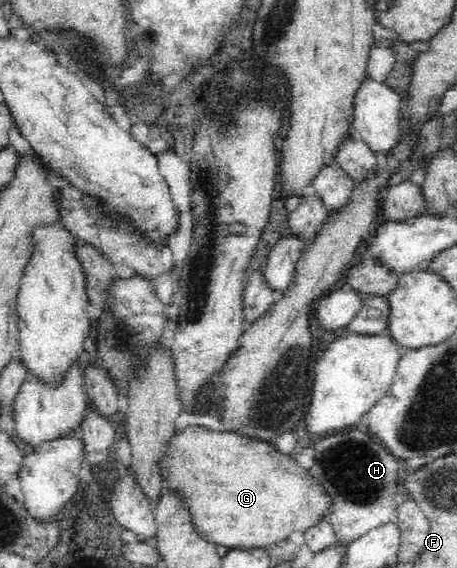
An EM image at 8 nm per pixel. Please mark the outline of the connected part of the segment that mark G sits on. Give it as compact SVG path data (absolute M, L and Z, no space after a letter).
M186 426L168 438L159 469L167 491L175 493L187 508L195 531L216 546L266 548L295 532L304 533L331 508L327 491L309 471L297 465L291 456L281 454L275 445L235 432L213 432L203 426Z

